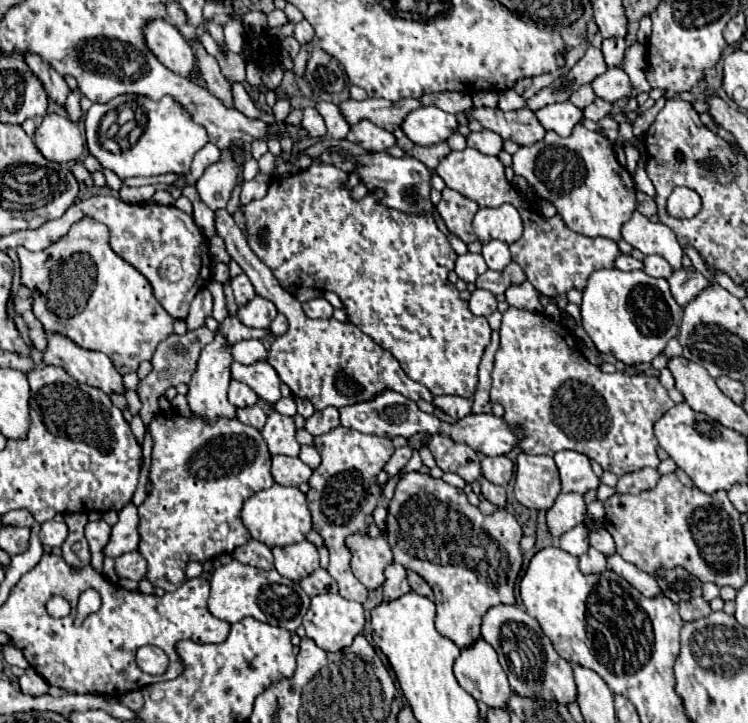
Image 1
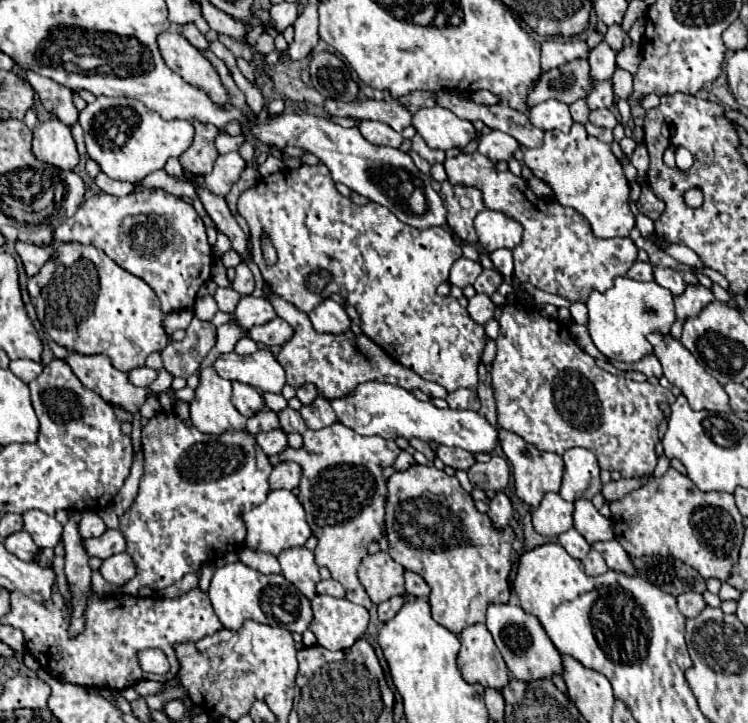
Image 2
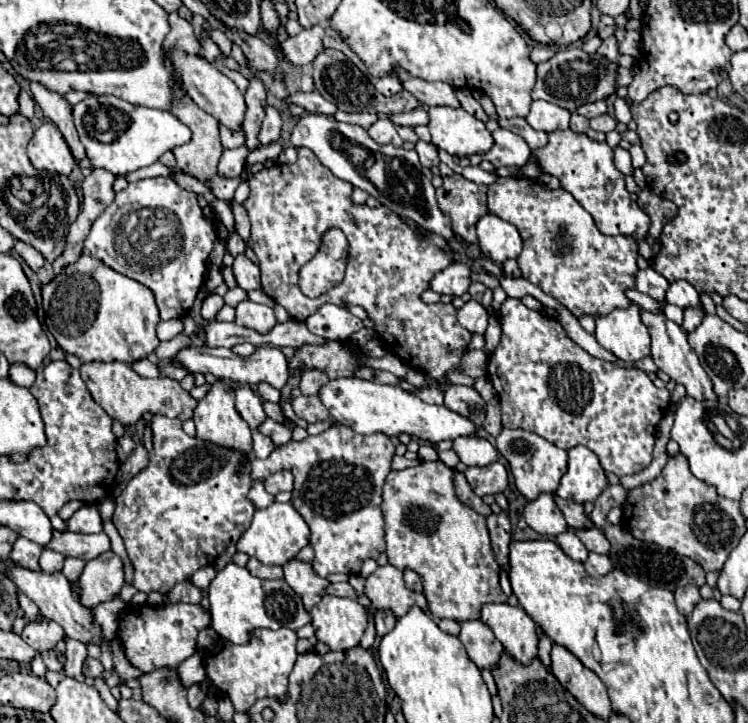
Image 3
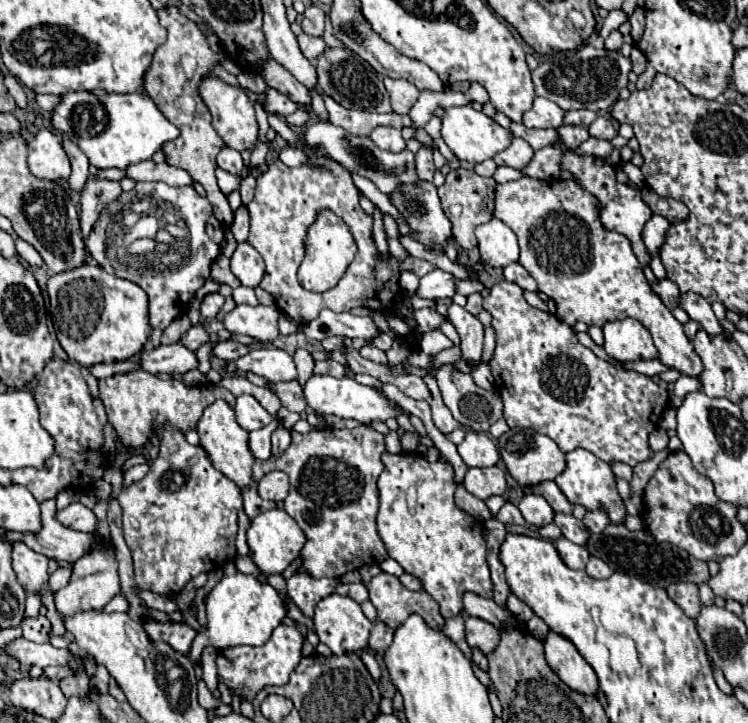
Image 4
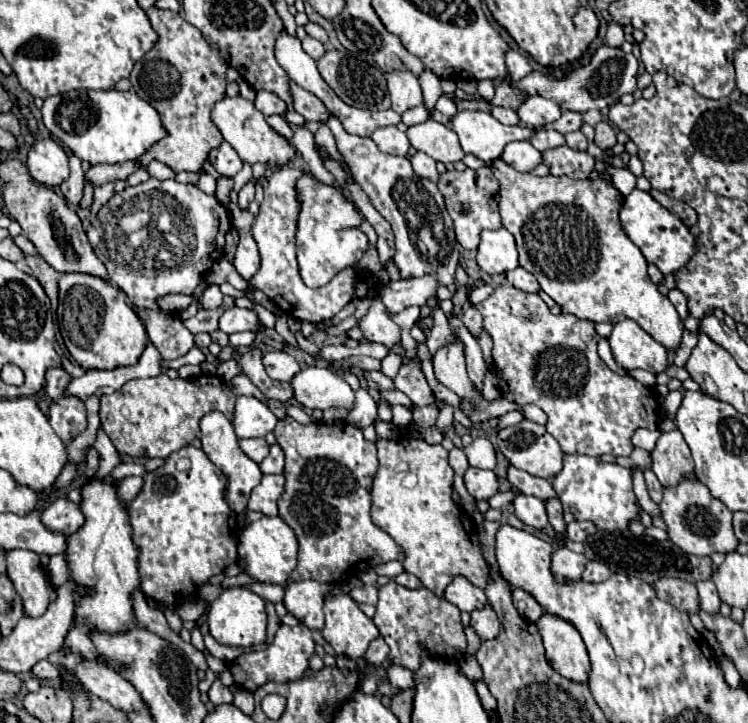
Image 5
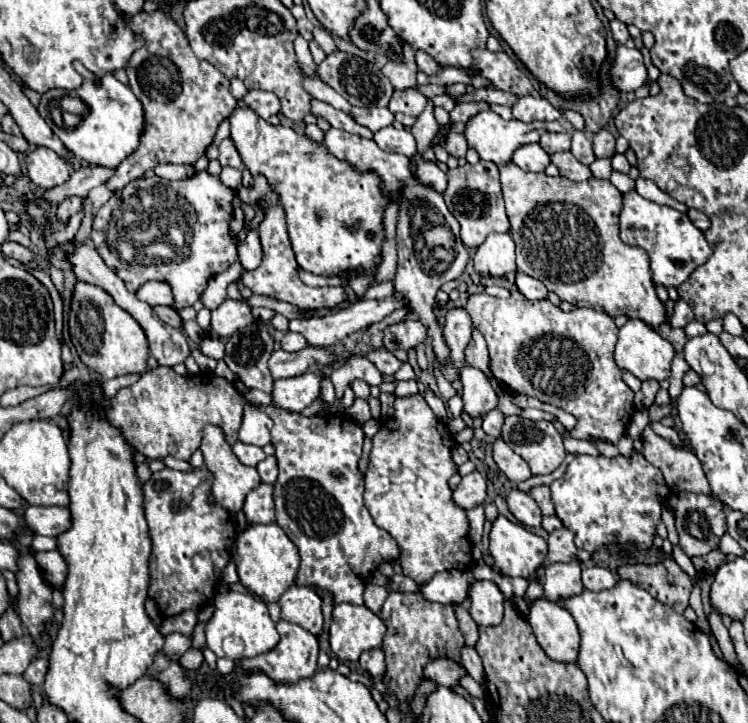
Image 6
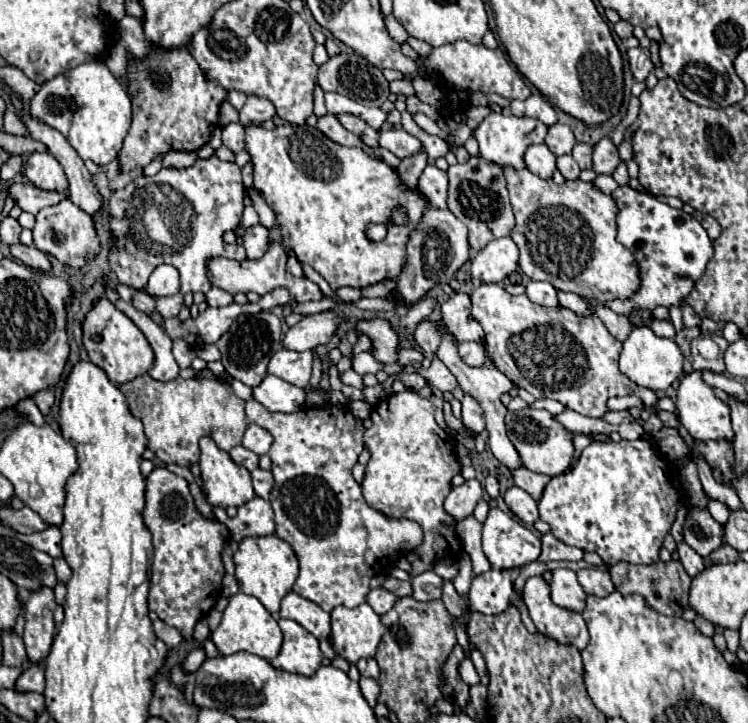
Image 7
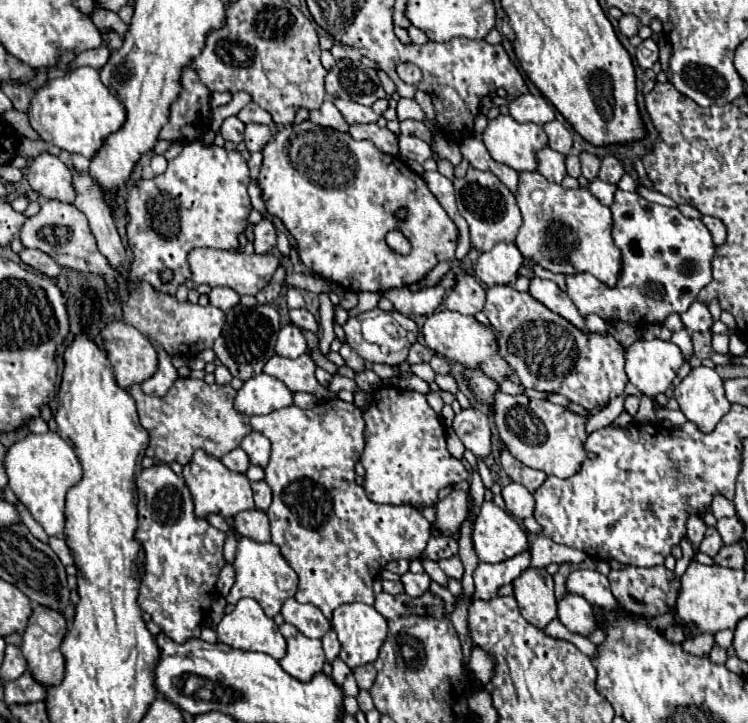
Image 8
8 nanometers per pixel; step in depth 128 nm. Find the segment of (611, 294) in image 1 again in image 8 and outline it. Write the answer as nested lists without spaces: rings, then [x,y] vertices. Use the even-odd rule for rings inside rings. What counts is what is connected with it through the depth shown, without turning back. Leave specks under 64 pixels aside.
[[[636,340],[626,350],[628,380],[644,394],[658,396],[666,392],[678,374],[684,358],[674,342],[664,340]]]

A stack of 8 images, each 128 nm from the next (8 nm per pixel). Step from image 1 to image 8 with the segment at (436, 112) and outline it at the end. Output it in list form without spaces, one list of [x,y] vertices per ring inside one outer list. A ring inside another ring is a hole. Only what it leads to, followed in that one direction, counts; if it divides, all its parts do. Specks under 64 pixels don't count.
[[[496,116],[488,120],[482,142],[496,162],[502,162],[516,172],[536,170],[536,152],[548,144],[548,138],[538,124],[518,124],[512,116]]]

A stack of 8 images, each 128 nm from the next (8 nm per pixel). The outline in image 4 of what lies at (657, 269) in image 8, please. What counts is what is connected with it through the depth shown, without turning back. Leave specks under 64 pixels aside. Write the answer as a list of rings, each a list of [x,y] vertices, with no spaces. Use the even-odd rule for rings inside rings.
[[[652,214],[648,224],[644,224],[642,240],[644,240],[644,244],[646,244],[646,248],[652,256],[660,256],[660,248],[666,240],[666,234],[668,234],[670,226],[672,224],[664,216],[658,216],[658,214]]]

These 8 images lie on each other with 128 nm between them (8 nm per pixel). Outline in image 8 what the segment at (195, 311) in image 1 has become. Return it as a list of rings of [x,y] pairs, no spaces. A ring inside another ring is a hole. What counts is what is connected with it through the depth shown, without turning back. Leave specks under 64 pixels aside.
[[[224,286],[212,288],[212,292],[208,296],[210,296],[210,304],[214,304],[216,308],[220,308],[224,312],[234,308],[240,302],[240,294],[234,292],[232,288],[224,288]]]

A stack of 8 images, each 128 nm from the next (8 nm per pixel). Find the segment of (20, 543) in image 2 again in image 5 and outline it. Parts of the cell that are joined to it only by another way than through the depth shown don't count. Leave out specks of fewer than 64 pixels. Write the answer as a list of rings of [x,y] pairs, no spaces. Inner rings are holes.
[[[10,550],[6,554],[8,576],[22,598],[26,616],[42,616],[50,604],[50,586],[36,552]]]

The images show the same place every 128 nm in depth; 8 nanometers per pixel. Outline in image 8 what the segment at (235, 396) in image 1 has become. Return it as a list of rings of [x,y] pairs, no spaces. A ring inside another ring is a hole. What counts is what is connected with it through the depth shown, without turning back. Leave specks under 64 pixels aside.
[[[252,432],[250,436],[246,436],[242,440],[240,448],[248,454],[252,466],[262,466],[264,468],[270,460],[270,442],[258,432]]]

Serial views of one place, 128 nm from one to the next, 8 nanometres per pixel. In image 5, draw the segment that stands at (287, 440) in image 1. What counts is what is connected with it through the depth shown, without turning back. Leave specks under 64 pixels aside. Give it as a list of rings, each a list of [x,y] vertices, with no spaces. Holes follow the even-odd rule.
[[[248,438],[248,440],[240,440],[240,450],[252,458],[254,462],[262,462],[268,456],[268,444],[264,438]]]

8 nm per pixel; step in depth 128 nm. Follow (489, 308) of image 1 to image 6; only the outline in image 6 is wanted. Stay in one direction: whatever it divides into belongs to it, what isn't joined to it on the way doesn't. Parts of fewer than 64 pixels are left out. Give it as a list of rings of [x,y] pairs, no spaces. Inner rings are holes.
[[[462,368],[460,372],[462,380],[462,400],[464,400],[464,412],[470,418],[486,416],[486,412],[494,410],[498,406],[498,394],[490,386],[484,372],[478,368]]]

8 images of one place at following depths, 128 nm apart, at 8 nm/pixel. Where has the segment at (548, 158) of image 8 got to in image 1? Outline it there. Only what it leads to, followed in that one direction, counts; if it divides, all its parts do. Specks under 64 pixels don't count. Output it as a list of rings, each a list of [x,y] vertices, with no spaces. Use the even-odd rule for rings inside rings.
[[[482,130],[482,132],[472,132],[468,138],[468,146],[470,148],[476,148],[480,150],[482,154],[488,154],[488,156],[498,156],[502,152],[502,136],[492,132],[492,130]]]

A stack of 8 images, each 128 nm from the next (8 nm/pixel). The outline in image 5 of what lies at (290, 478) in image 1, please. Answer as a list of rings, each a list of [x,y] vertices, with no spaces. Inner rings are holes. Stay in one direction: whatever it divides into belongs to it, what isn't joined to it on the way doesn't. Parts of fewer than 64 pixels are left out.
[[[264,476],[262,482],[252,490],[250,498],[248,498],[248,510],[260,512],[264,516],[276,516],[278,508],[276,502],[284,492],[284,476]]]

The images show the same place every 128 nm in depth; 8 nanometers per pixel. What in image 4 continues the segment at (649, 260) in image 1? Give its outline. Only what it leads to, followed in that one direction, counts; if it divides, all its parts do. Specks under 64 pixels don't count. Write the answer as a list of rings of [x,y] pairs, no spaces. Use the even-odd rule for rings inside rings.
[[[694,292],[682,294],[682,296],[680,296],[680,306],[682,306],[682,308],[688,312],[688,316],[690,316],[694,322],[698,322],[710,336],[722,334],[722,336],[728,336],[728,340],[732,340],[732,334],[724,330],[724,326],[720,324],[720,320],[714,316],[710,304],[708,304],[702,296],[698,296],[698,294],[694,294]]]

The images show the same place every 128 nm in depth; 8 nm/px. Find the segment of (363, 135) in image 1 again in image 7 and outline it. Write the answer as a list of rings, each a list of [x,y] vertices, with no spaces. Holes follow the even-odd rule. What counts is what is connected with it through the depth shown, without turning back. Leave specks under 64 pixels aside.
[[[380,130],[380,146],[390,150],[392,154],[396,154],[398,158],[408,158],[414,156],[422,150],[422,144],[418,138],[410,136],[404,130]]]

